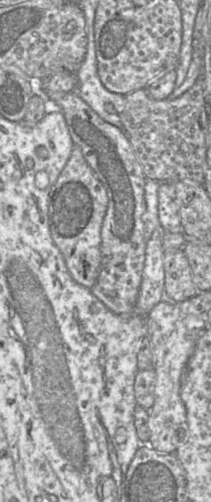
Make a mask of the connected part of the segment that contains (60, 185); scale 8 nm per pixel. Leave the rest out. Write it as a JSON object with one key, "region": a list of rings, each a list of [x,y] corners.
{"region":[[[74,145],[65,167],[54,183],[48,199],[50,236],[61,252],[72,279],[90,289],[96,282],[101,265],[101,227],[108,207],[108,194],[82,151]]]}

